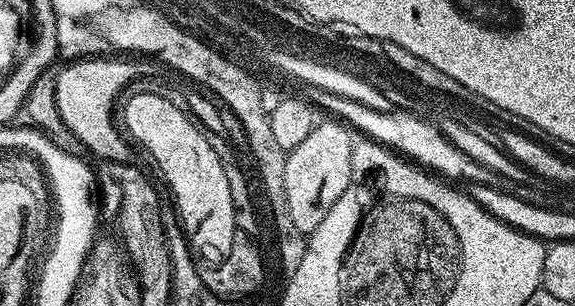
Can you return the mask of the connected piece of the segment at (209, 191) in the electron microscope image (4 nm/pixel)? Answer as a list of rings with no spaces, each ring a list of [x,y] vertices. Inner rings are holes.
[[[135,93],[123,109],[122,124],[125,129],[127,124],[130,140],[136,146],[139,144],[163,172],[175,196],[177,220],[183,226],[192,254],[200,262],[214,267],[222,263],[225,255],[229,255],[229,247],[237,242],[233,196],[213,147],[205,143],[203,129],[180,109],[159,93]]]

